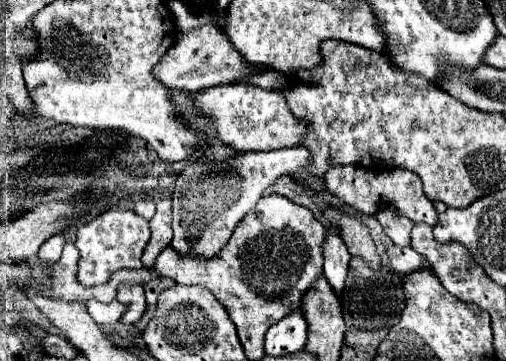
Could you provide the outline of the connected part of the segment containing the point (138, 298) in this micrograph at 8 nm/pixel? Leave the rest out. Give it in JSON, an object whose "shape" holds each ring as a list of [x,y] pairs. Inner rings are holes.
{"shape":[[[121,285],[121,289],[117,289],[117,299],[121,303],[127,305],[127,311],[121,317],[121,323],[125,325],[133,325],[141,319],[143,311],[145,311],[145,295],[141,287],[133,287],[133,285]]]}

